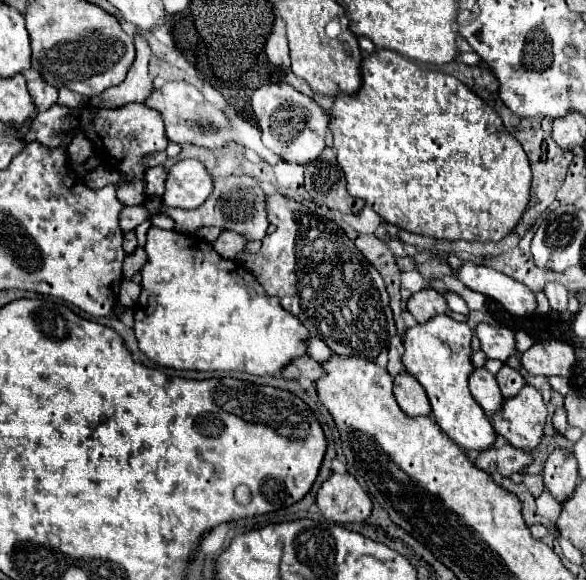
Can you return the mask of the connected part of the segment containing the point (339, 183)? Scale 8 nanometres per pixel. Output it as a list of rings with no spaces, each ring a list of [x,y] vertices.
[[[326,145],[324,153],[320,153],[316,161],[310,161],[304,167],[304,175],[306,191],[310,191],[312,197],[318,203],[324,203],[328,209],[340,213],[358,213],[364,207],[362,199],[348,195],[344,171],[336,163],[334,147]]]

